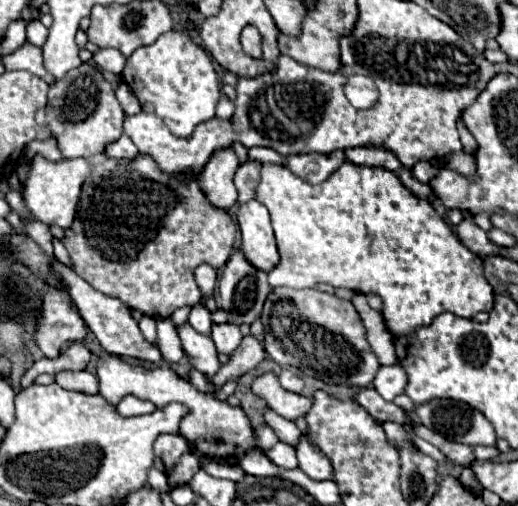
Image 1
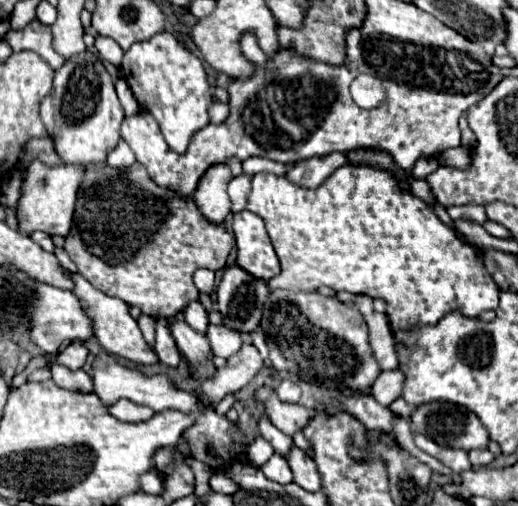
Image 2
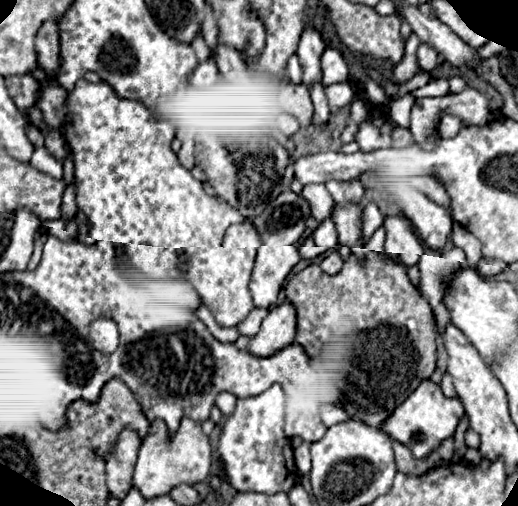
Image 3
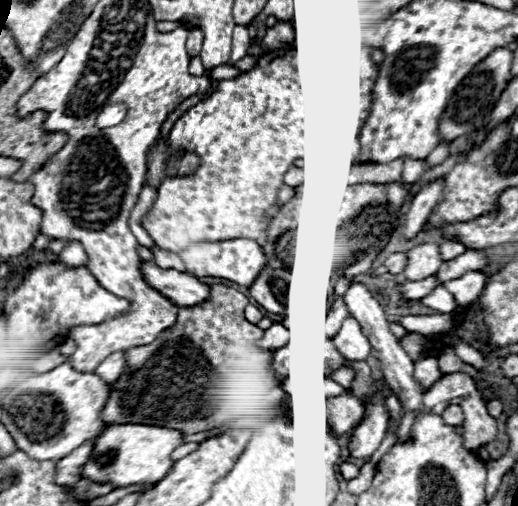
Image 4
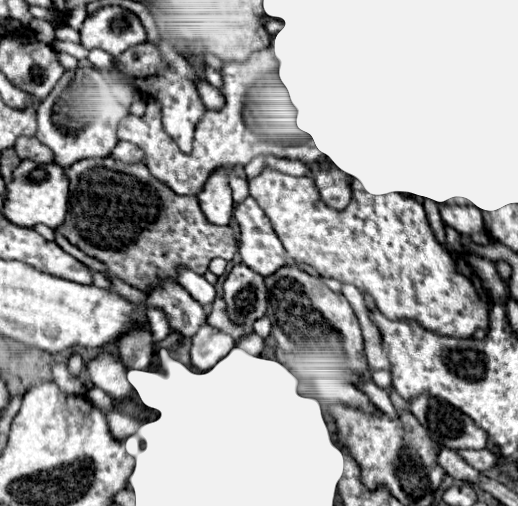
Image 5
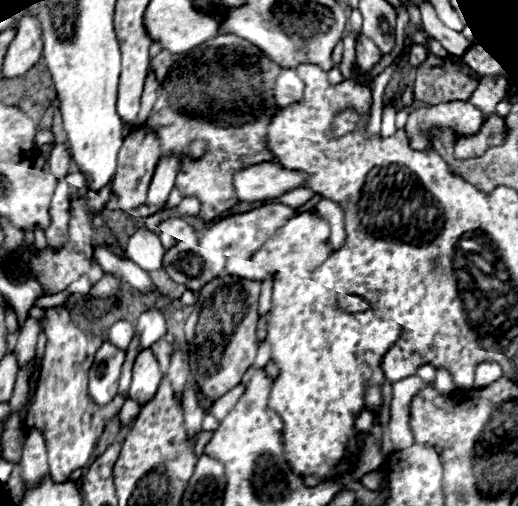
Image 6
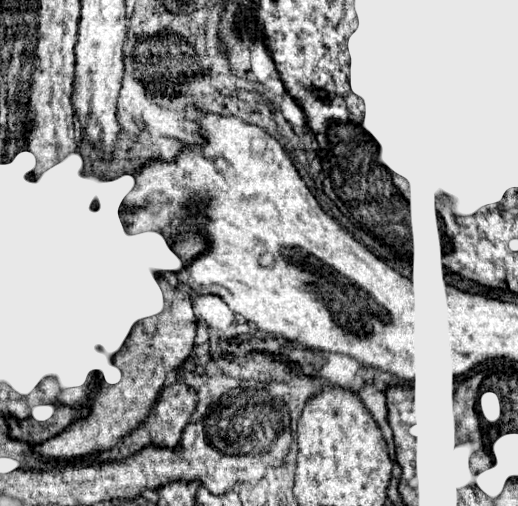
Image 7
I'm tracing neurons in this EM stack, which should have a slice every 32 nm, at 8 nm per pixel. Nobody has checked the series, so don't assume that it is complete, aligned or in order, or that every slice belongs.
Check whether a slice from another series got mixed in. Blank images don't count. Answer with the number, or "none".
7

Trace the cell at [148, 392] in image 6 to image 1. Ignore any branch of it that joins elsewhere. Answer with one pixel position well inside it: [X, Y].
[289, 405]

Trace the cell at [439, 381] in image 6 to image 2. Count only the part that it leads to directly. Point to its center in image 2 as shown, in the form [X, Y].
[459, 157]

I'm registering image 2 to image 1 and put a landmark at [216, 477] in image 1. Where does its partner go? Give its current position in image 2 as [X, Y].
[215, 491]

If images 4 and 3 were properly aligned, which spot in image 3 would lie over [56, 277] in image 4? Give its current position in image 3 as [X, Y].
[238, 432]

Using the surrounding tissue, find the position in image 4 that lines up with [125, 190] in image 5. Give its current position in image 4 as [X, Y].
[160, 371]

